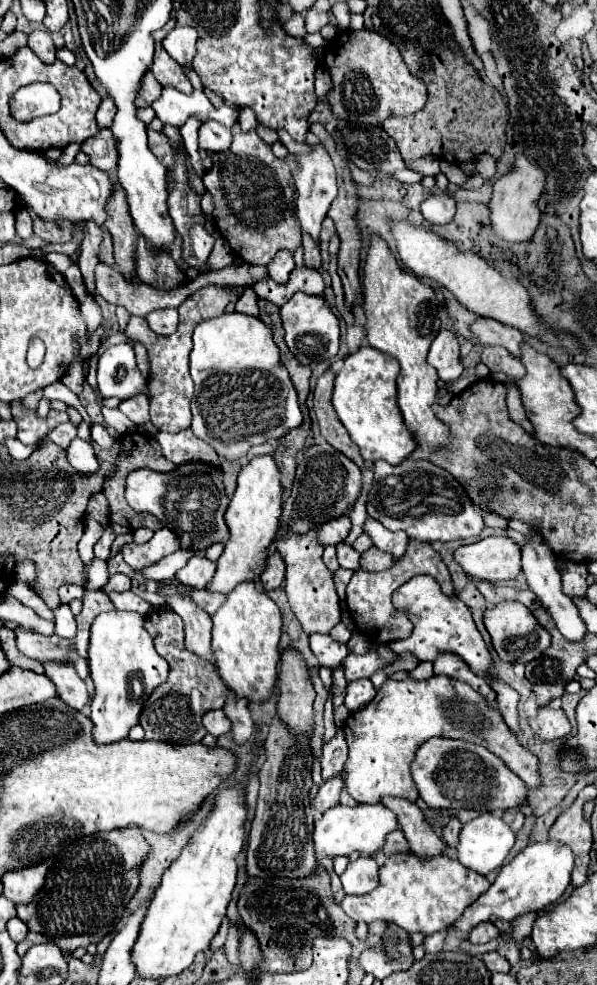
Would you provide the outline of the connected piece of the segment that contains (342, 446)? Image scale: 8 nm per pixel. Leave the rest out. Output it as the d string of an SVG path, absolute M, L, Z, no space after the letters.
M326 369L318 377L318 383L316 383L316 389L314 389L314 413L318 417L320 431L330 445L334 445L338 451L342 451L360 469L364 469L364 459L360 457L358 445L350 439L348 431L342 427L342 423L338 421L338 415L336 415L332 403L330 403L332 389L334 389L334 373L330 369Z

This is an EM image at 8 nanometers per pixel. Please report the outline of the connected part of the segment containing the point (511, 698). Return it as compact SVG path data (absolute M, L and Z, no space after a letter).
M490 677L488 683L494 687L496 691L496 699L498 699L498 709L506 721L506 725L514 731L514 733L520 733L520 727L518 727L518 711L516 711L516 705L518 705L518 693L508 685L504 683L502 679L498 677Z

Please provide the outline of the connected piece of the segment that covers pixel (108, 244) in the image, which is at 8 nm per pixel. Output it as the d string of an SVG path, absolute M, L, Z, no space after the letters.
M104 231L104 239L102 239L102 247L100 247L98 259L102 263L108 263L108 265L114 263L114 257L112 257L112 239L110 239L110 233L108 231Z

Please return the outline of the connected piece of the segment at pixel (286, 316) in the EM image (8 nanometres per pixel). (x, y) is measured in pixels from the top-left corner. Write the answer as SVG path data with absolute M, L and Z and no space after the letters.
M296 293L280 311L282 323L284 323L284 339L288 343L288 349L294 353L294 357L310 365L312 361L322 361L322 359L332 359L338 353L338 341L340 341L340 327L338 319L332 313L330 305L326 303L324 297L320 295L306 295L306 293Z

